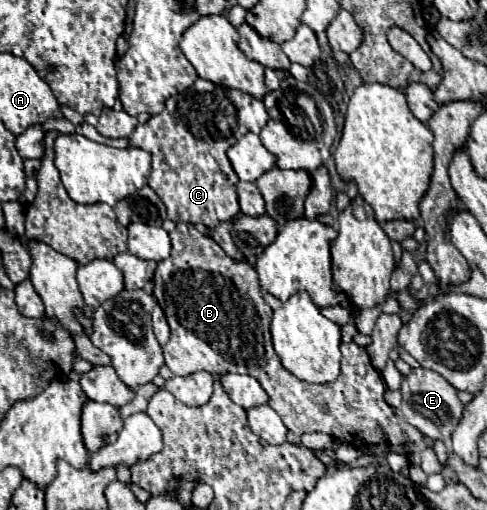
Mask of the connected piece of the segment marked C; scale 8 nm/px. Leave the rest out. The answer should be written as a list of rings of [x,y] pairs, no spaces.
[[[198,78],[188,90],[168,98],[164,112],[152,116],[146,124],[138,124],[128,138],[130,146],[142,148],[152,154],[152,172],[148,186],[162,198],[172,222],[204,222],[206,226],[214,228],[218,222],[232,220],[240,212],[234,192],[238,176],[234,174],[234,168],[226,156],[230,144],[228,140],[224,140],[224,136],[220,136],[220,132],[208,132],[208,128],[214,126],[210,122],[224,124],[224,130],[220,132],[240,138],[246,132],[260,134],[260,130],[268,122],[268,114],[262,100],[256,100],[240,90],[224,88],[210,80]]]

